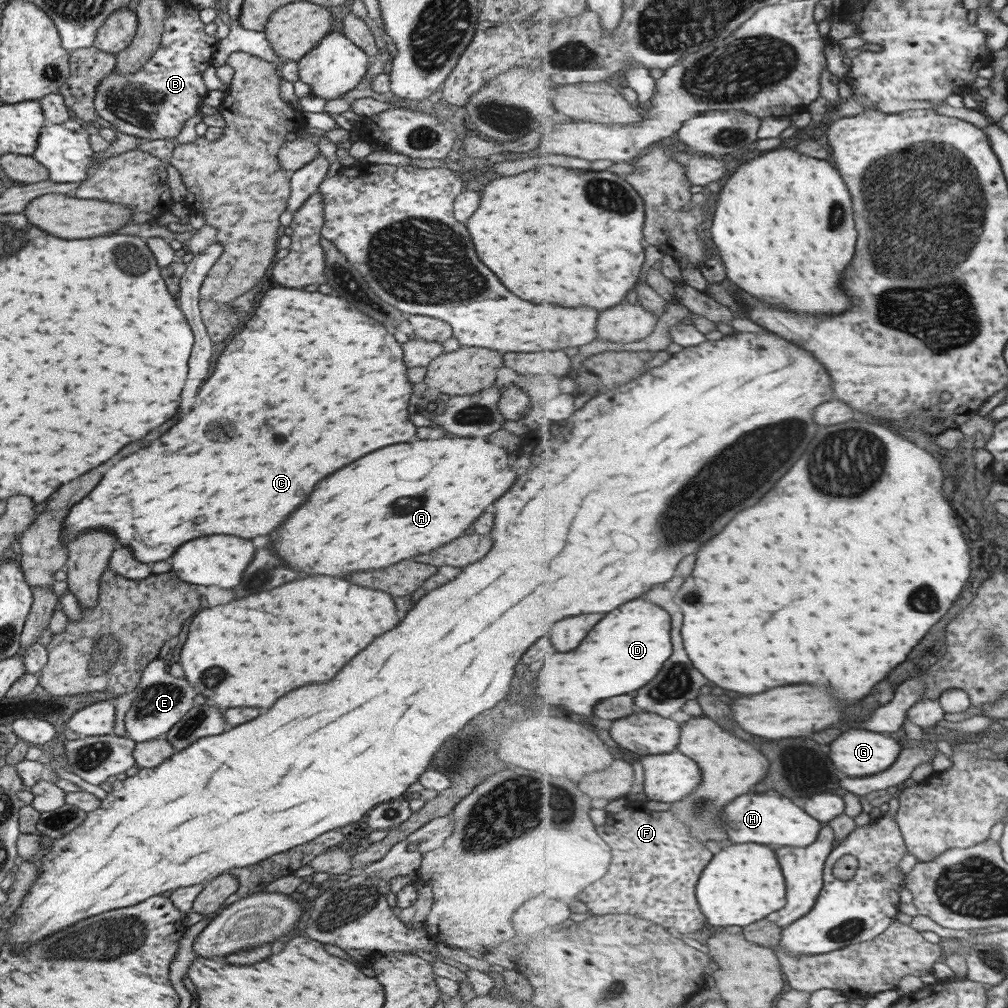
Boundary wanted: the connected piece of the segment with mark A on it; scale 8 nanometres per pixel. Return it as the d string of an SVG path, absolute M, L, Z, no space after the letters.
M447 436L447 438L439 438L439 440L417 440L413 444L405 442L405 444L391 444L387 448L381 448L377 452L369 452L367 456L361 456L359 460L347 464L345 468L339 468L337 472L325 476L325 480L319 480L319 484L313 486L313 492L307 496L305 504L301 504L295 512L289 514L289 518L275 530L275 536L271 536L271 548L273 552L277 552L277 556L293 570L303 570L305 574L325 574L325 576L333 576L341 578L349 572L357 572L357 570L375 570L375 568L387 568L399 560L417 556L421 552L429 552L433 548L443 546L445 542L457 538L463 534L463 530L467 526L471 526L471 522L483 512L485 506L489 506L491 502L495 502L507 488L509 484L513 484L515 474L509 470L509 458L507 454L497 448L495 444L489 444L481 437L459 437Z

